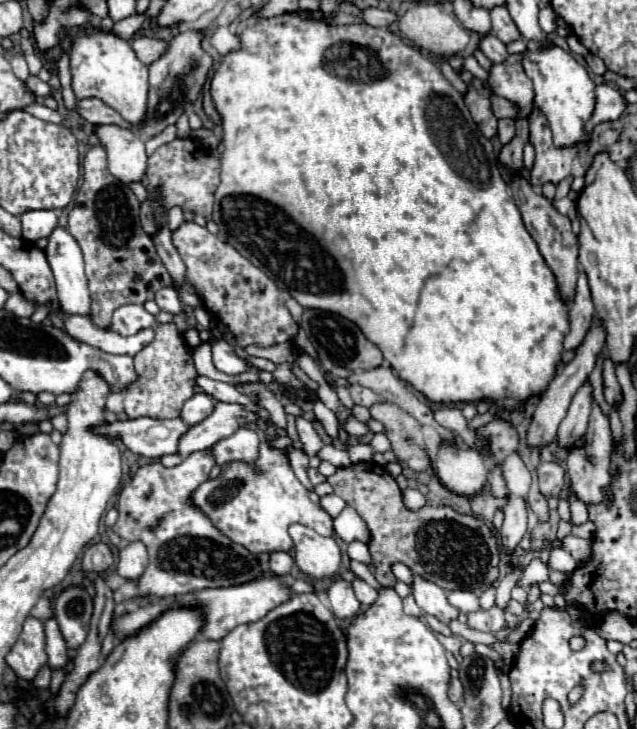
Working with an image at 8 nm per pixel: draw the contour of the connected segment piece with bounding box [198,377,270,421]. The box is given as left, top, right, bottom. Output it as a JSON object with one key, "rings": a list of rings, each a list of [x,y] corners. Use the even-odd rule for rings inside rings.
{"rings":[[[198,377],[198,385],[200,385],[208,395],[212,395],[214,399],[218,399],[218,401],[230,401],[230,403],[240,403],[240,405],[252,409],[252,411],[258,411],[262,419],[270,421],[270,419],[268,419],[268,411],[258,409],[258,407],[250,401],[250,397],[242,395],[236,387],[232,387],[232,385],[228,385],[228,383],[222,383],[222,381],[208,379],[208,377]]]}

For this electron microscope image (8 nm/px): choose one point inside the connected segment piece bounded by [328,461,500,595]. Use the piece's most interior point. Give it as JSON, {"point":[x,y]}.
{"point":[435,542]}

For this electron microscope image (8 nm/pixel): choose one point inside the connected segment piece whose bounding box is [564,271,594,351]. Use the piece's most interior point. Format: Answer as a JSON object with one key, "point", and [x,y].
{"point":[580,311]}

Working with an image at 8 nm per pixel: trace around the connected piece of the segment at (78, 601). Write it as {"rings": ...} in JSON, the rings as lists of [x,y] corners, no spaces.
{"rings":[[[82,585],[64,589],[56,599],[54,615],[58,619],[60,631],[68,643],[68,647],[76,649],[86,639],[88,621],[92,617],[90,593]]]}

